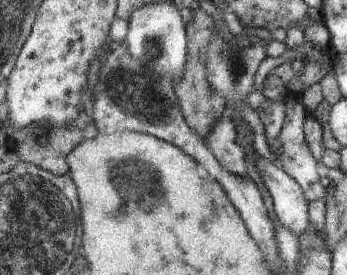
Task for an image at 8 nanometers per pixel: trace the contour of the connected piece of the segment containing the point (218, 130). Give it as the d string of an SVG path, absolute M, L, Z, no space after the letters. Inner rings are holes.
M228 117L217 118L211 126L207 142L218 162L227 171L241 177L248 177L244 149L238 146L234 124Z

